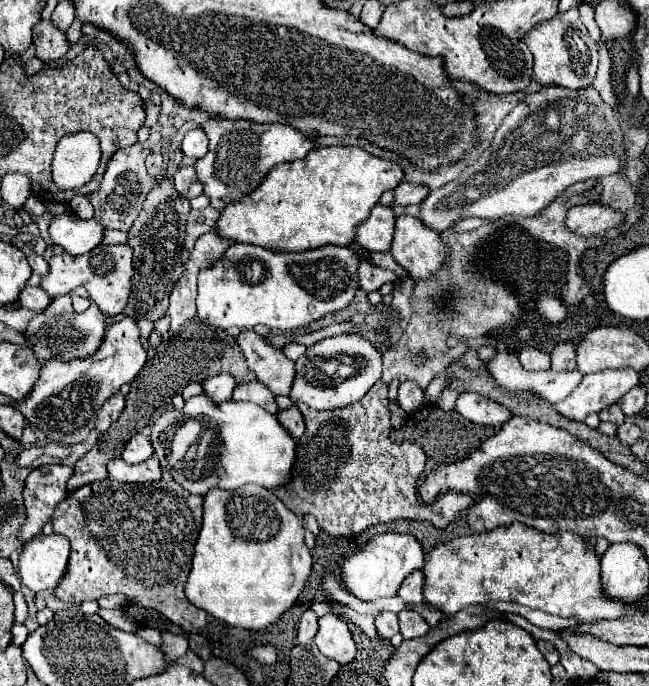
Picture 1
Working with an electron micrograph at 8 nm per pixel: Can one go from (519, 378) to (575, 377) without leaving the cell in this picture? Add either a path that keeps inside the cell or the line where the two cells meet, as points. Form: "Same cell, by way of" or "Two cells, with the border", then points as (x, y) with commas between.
Same cell, by way of (548, 388)

